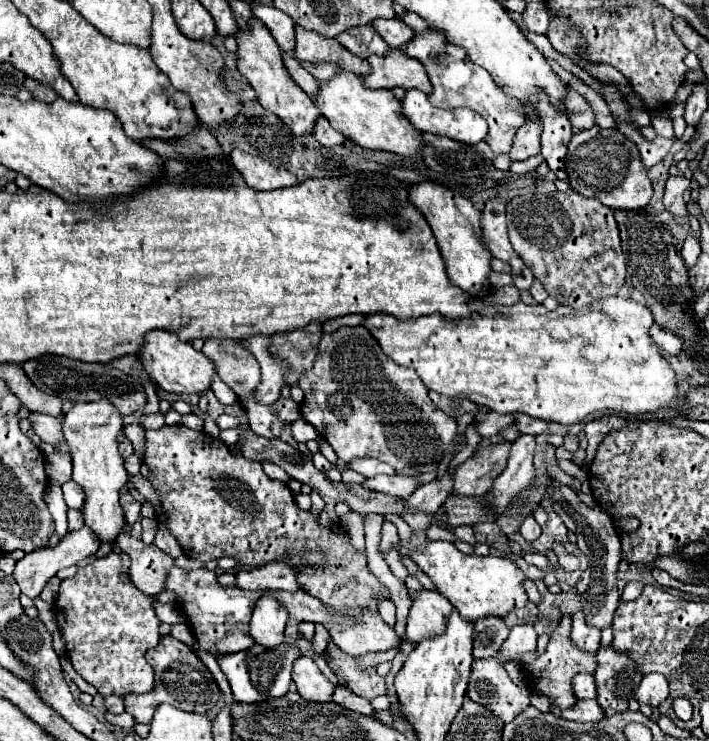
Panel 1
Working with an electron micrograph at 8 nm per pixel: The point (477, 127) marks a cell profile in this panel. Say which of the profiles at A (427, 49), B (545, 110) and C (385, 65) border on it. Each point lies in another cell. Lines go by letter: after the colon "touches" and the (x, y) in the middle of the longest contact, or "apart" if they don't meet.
A: touches (463, 107)
B: apart
C: touches (419, 90)

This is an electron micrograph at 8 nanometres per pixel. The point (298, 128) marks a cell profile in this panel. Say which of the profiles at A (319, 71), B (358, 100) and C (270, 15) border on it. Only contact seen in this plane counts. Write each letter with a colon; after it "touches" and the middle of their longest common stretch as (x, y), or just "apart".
A: apart
B: touches (315, 106)
C: touches (269, 31)

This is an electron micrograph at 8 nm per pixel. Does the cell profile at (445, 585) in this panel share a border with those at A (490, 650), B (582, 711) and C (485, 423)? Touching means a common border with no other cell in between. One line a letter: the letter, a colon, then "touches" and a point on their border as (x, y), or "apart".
A: touches (488, 615)
B: apart
C: apart

